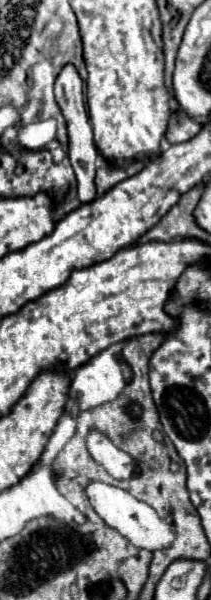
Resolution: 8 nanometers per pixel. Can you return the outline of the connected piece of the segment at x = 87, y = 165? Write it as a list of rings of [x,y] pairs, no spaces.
[[[69,64],[61,70],[61,74],[57,76],[57,84],[55,84],[55,98],[57,98],[57,104],[67,120],[67,130],[69,130],[69,158],[71,158],[71,166],[75,170],[75,176],[77,176],[77,196],[81,202],[89,202],[89,200],[95,200],[97,194],[95,194],[95,184],[93,184],[93,178],[95,178],[95,168],[97,168],[97,148],[95,148],[95,142],[93,142],[93,128],[89,124],[89,116],[85,112],[85,98],[83,98],[83,82],[77,74],[77,70]]]

